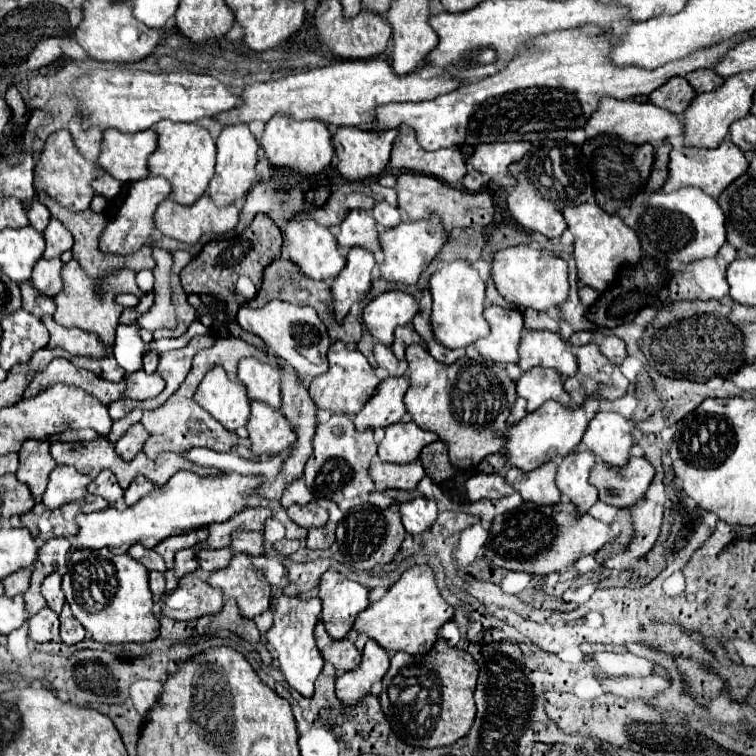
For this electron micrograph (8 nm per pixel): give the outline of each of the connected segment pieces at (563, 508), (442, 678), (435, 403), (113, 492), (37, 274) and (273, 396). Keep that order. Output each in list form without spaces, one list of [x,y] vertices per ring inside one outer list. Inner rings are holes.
[[[522,503],[518,509],[506,515],[498,515],[492,521],[490,535],[484,545],[484,557],[502,569],[548,575],[572,565],[576,559],[588,553],[596,553],[610,541],[610,527],[590,515],[576,517],[576,509],[572,503]]]
[[[438,639],[428,655],[414,657],[396,653],[392,657],[390,669],[382,679],[380,705],[390,727],[404,743],[418,749],[454,745],[474,723],[476,677],[478,663],[474,663],[474,657],[464,649],[454,649],[444,639]]]
[[[420,345],[406,349],[406,361],[410,369],[410,387],[404,395],[406,411],[418,427],[434,431],[446,443],[452,465],[472,469],[486,455],[502,449],[504,441],[498,439],[496,433],[508,427],[506,417],[516,401],[514,383],[502,367],[478,355],[462,357],[454,365],[444,365]]]
[[[102,471],[102,473],[90,483],[88,493],[100,495],[100,497],[106,499],[110,505],[114,505],[116,501],[120,501],[120,499],[124,497],[124,491],[122,491],[122,487],[116,483],[112,471]]]
[[[40,259],[34,265],[34,275],[30,277],[30,283],[40,295],[52,297],[62,289],[60,271],[62,271],[60,259]]]
[[[242,359],[238,365],[238,379],[246,387],[248,399],[268,403],[280,409],[280,371],[258,359]]]

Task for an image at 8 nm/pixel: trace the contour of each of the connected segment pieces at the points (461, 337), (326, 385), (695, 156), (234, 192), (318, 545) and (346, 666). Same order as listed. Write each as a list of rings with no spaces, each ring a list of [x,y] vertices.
[[[452,261],[432,275],[430,325],[438,343],[442,343],[448,349],[458,349],[458,347],[468,347],[476,339],[488,335],[488,323],[482,317],[484,291],[486,291],[486,283],[480,279],[478,271],[472,269],[468,261]]]
[[[340,341],[332,343],[328,349],[328,371],[324,375],[318,375],[310,383],[310,397],[318,405],[318,409],[328,409],[330,413],[346,413],[356,415],[366,401],[374,395],[374,389],[378,387],[380,379],[374,375],[372,365],[368,359],[354,347],[348,347]]]
[[[724,139],[716,149],[694,149],[694,147],[674,147],[670,151],[670,163],[668,163],[668,179],[662,185],[664,193],[676,191],[680,187],[700,187],[702,191],[706,191],[710,197],[718,197],[734,179],[738,179],[740,175],[744,175],[748,169],[748,161],[744,157],[744,153],[728,139]]]
[[[228,125],[222,129],[220,137],[216,139],[216,149],[218,149],[216,173],[210,181],[208,195],[210,199],[214,199],[218,207],[226,207],[226,205],[232,205],[238,197],[244,197],[256,181],[254,167],[258,161],[258,141],[250,133],[248,125]]]
[[[326,523],[320,529],[310,529],[306,537],[306,547],[308,549],[328,549],[334,543],[334,523]]]
[[[322,621],[316,623],[314,635],[316,635],[316,647],[322,653],[324,661],[332,663],[338,671],[352,671],[360,665],[362,655],[356,651],[354,643],[350,643],[348,639],[342,639],[342,641],[330,639]]]

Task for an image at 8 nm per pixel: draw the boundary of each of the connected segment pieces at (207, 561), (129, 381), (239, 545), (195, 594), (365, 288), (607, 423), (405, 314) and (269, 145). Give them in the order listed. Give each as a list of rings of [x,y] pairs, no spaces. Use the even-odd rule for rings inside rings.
[[[230,547],[206,549],[206,551],[200,551],[198,559],[200,559],[200,569],[212,573],[212,571],[218,571],[218,569],[222,569],[222,567],[226,567],[230,563],[232,549]]]
[[[144,369],[126,373],[124,381],[126,381],[124,397],[130,397],[130,399],[152,399],[164,389],[164,379],[158,373],[148,375],[144,373]]]
[[[236,531],[236,535],[232,537],[232,545],[230,547],[236,553],[262,555],[264,553],[264,539],[262,539],[262,533],[256,533],[256,531],[250,531],[250,533]]]
[[[196,573],[184,575],[178,581],[178,587],[160,601],[160,613],[164,617],[192,623],[202,615],[216,615],[222,611],[224,597],[222,591],[210,587]]]
[[[352,247],[346,255],[346,265],[340,275],[332,281],[332,303],[334,303],[334,319],[342,323],[352,303],[362,301],[370,291],[370,273],[376,261],[370,251],[362,247]]]
[[[598,411],[598,415],[594,415],[588,423],[582,443],[604,463],[622,467],[622,463],[630,457],[630,447],[634,445],[630,435],[632,429],[632,419],[626,419],[614,411]]]
[[[388,291],[372,299],[362,313],[366,329],[378,343],[386,347],[392,345],[394,329],[406,325],[418,313],[418,301],[404,291]]]
[[[272,117],[266,123],[264,135],[260,139],[260,145],[264,149],[264,157],[274,165],[274,167],[284,167],[284,169],[294,169],[304,177],[314,177],[320,175],[332,161],[334,157],[334,145],[328,133],[326,123],[320,123],[316,119],[308,121],[296,121],[290,117]]]

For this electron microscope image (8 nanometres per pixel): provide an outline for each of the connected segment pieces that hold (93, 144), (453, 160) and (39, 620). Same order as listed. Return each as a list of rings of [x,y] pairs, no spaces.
[[[74,115],[72,121],[68,123],[68,131],[72,133],[74,147],[88,159],[96,161],[100,155],[100,143],[102,143],[102,129],[100,127],[90,127],[88,131],[82,129],[82,115]]]
[[[400,127],[390,155],[392,169],[410,169],[434,175],[448,185],[456,185],[466,175],[466,161],[458,149],[424,151],[410,127]]]
[[[44,607],[36,615],[28,619],[30,623],[30,639],[36,643],[46,643],[46,641],[56,641],[58,639],[58,615]]]

